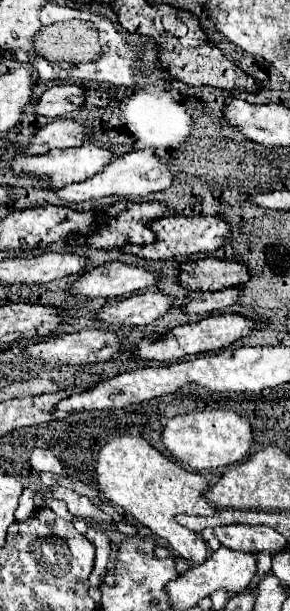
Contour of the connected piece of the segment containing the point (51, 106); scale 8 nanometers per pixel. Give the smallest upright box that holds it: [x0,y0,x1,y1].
[36,84,86,118]

